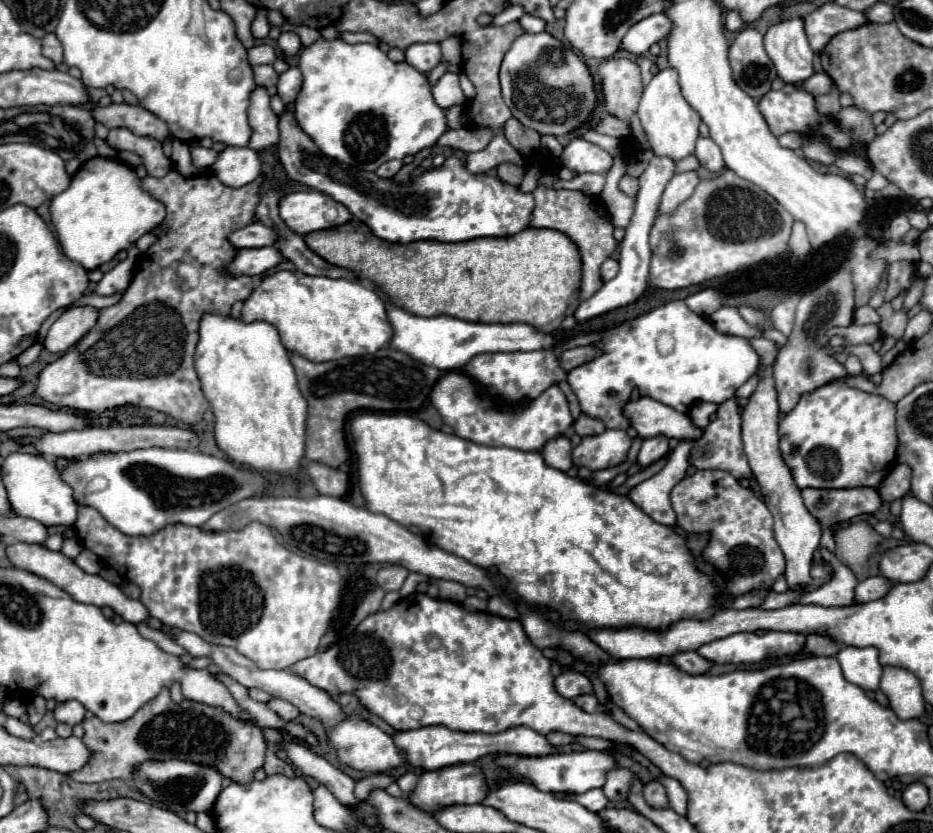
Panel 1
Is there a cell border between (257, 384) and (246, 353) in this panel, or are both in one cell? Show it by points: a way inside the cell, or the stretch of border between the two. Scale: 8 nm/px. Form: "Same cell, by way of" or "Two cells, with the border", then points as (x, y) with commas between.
Same cell, by way of (259, 365)

